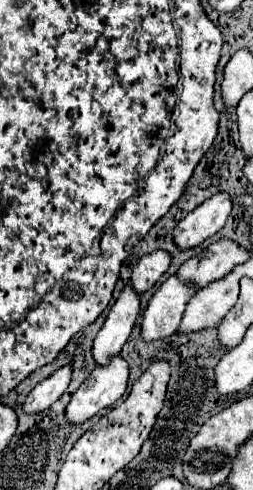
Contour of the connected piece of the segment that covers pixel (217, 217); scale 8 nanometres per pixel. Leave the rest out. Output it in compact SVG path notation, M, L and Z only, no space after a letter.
M217 193L195 207L187 217L179 221L173 229L173 239L181 249L189 249L201 245L205 239L215 235L227 223L231 215L233 201L229 193Z

